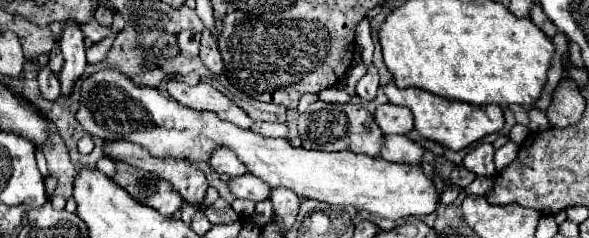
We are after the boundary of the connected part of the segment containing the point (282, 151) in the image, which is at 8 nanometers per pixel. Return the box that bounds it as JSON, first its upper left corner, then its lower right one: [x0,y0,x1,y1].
[78,70,440,220]

